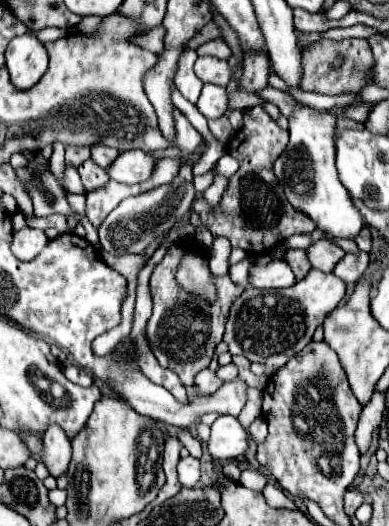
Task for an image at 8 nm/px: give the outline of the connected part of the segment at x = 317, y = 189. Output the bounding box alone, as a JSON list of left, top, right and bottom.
[275,102,363,240]

